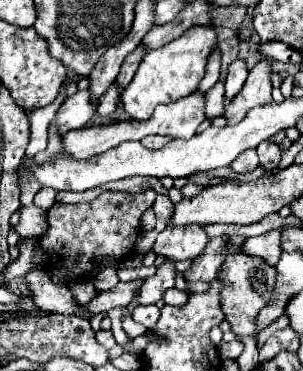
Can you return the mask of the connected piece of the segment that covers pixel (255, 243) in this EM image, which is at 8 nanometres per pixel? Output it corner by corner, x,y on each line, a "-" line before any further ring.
271,230
267,234
247,238
243,244
243,252
249,256
259,256
267,264
275,266
279,262
279,256
283,254
279,240
281,240
281,230

